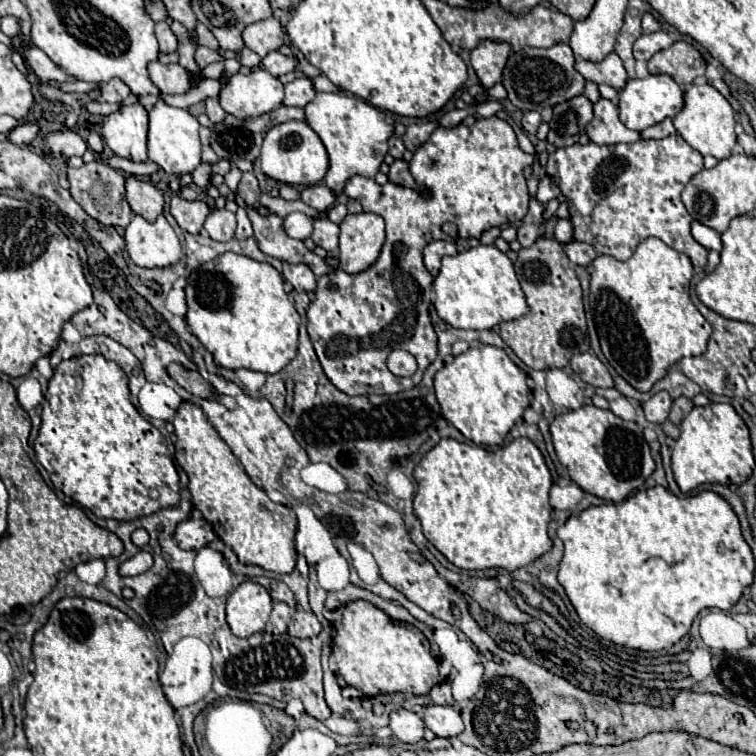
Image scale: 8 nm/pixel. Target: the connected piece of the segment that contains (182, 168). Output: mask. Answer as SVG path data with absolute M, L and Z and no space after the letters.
M162 99L148 111L150 129L148 129L148 155L150 161L158 163L160 169L172 175L188 175L200 165L200 123L186 109L170 107Z

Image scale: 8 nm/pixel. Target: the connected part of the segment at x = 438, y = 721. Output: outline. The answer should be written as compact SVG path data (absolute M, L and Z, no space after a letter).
M428 705L424 713L424 723L436 737L450 739L464 731L460 713L448 705Z

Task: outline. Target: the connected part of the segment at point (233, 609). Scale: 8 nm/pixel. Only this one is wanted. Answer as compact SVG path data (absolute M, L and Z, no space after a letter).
M252 581L234 589L226 603L226 621L236 637L248 637L262 631L272 611L270 593Z

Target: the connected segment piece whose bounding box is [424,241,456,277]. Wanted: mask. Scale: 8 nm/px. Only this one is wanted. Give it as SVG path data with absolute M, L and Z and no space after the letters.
M432 241L430 245L426 245L424 249L424 265L428 267L428 271L436 277L440 271L440 259L444 255L456 255L456 245L452 245L450 241Z

